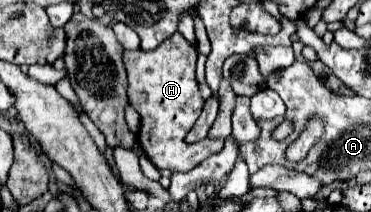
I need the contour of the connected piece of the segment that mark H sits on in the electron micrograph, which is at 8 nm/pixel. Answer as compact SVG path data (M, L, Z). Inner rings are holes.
M179 31L165 39L155 51L137 49L123 53L123 63L129 75L127 95L135 111L141 115L141 131L137 141L143 147L147 159L159 169L189 171L205 157L221 151L221 139L203 139L191 145L185 143L185 135L197 121L205 103L195 81L195 61L197 49L189 45L189 41Z

